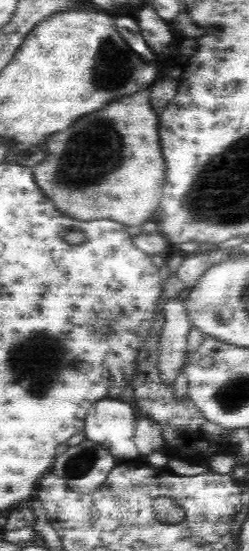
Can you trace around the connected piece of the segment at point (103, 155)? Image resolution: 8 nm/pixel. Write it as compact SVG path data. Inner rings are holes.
M148 88L84 115L68 131L58 131L44 142L48 155L31 170L36 184L58 211L85 222L112 217L124 225L152 223L165 183L166 166L159 138L159 116L152 109Z

